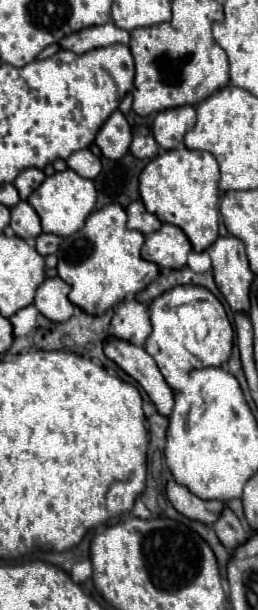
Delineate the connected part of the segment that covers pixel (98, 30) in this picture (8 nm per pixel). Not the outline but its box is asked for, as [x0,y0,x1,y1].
[59,22,129,54]

